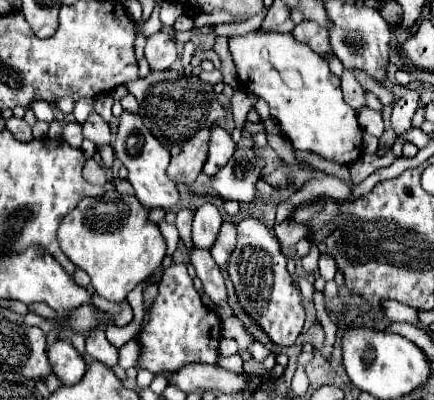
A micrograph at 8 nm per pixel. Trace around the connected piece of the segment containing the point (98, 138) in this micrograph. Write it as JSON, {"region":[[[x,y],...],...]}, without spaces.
{"region":[[[93,111],[87,119],[87,123],[83,125],[83,137],[93,141],[95,147],[103,147],[111,143],[111,127]]]}

